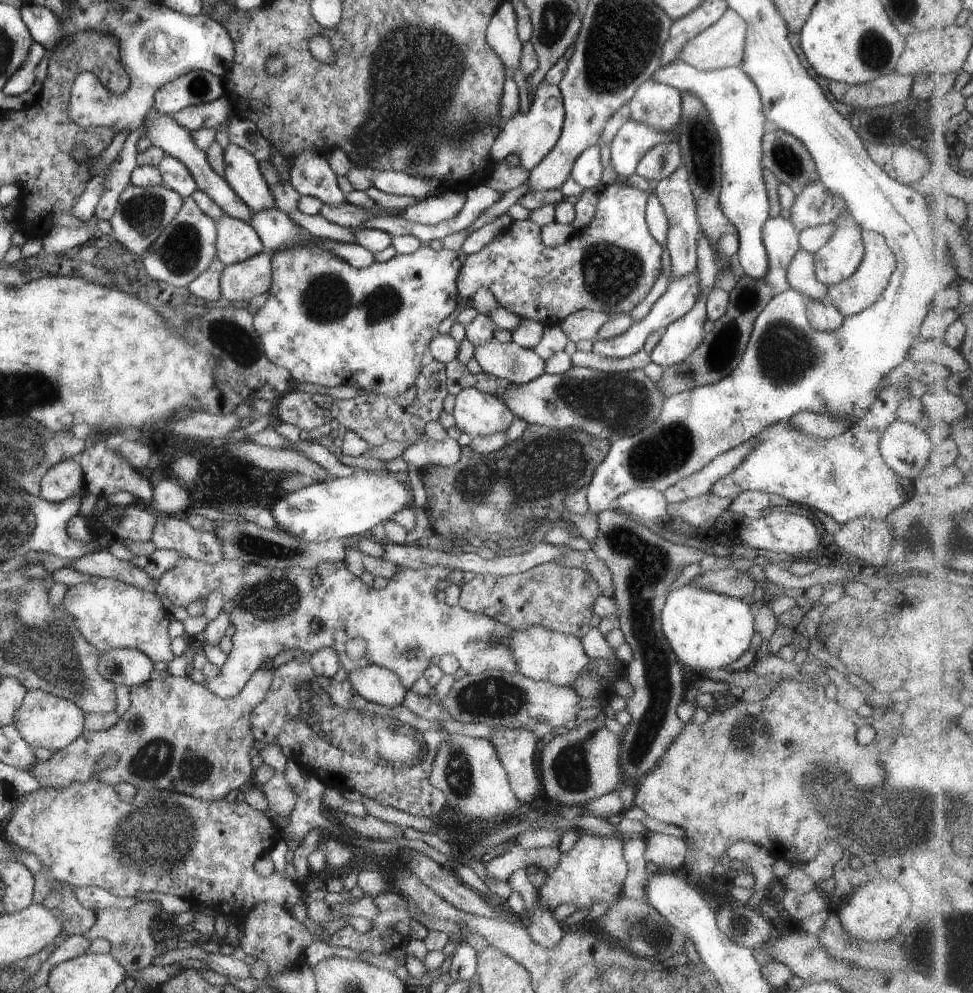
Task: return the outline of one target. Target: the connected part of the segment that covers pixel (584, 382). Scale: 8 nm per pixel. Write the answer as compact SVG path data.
M569 367L561 375L543 373L525 384L509 383L497 397L517 418L529 425L555 430L573 428L610 443L616 438L641 432L659 414L665 400L665 396L659 394L656 383L649 380L642 369L610 374L585 367Z

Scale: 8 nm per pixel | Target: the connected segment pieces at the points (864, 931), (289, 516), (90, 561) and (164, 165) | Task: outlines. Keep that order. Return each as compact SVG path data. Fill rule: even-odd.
M877 878L875 882L867 882L865 886L861 886L857 892L853 890L847 899L845 906L839 910L838 917L849 940L876 943L879 939L885 942L899 938L899 925L909 914L911 906L907 890L903 886L885 878Z
M386 471L383 474L377 472L355 472L347 477L335 477L333 480L318 481L307 487L300 488L293 492L283 494L275 500L269 514L277 526L301 540L309 542L325 542L329 539L355 539L363 535L367 529L371 529L381 520L387 521L389 516L401 508L407 508L411 502L411 488L405 482L399 482L395 474Z
M101 549L93 554L85 554L77 560L71 560L68 566L75 572L87 574L87 576L97 576L111 578L111 580L119 580L123 584L135 586L139 590L145 592L155 592L155 584L157 580L151 580L143 570L135 568L128 561L118 560L113 557L107 549Z
M165 155L156 166L162 178L162 185L177 192L181 198L190 196L196 189L195 181L185 168L185 164L179 162L177 158Z

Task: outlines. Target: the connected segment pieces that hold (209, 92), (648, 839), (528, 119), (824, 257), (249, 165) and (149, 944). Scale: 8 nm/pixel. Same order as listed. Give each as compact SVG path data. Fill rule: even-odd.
M193 69L157 88L152 107L161 114L172 115L186 106L206 103L223 94L222 77Z
M653 832L644 837L643 860L654 864L660 871L681 871L687 845L682 838Z
M544 81L539 82L539 86L535 88L530 101L529 110L526 113L521 113L521 116L523 116L523 128L515 128L515 116L511 118L511 124L507 122L502 126L499 134L493 140L493 144L491 144L491 148L489 148L489 158L493 162L499 162L505 156L513 154L517 156L519 166L529 172L541 162L541 159L550 151L550 148L553 148L553 144L557 142L560 135L564 118L564 106L559 87L547 84Z
M847 211L841 212L841 216L830 223L833 224L833 232L829 240L812 254L815 280L825 286L849 278L864 256L863 230Z
M231 143L225 145L222 155L223 178L245 206L255 212L276 208L267 182L259 172L253 155Z
M139 901L127 909L106 907L99 909L93 924L82 934L87 940L105 938L110 944L110 955L121 964L127 976L145 968L154 957L156 942L149 935L151 920L160 916L162 906L158 902ZM160 905L160 906L159 906Z

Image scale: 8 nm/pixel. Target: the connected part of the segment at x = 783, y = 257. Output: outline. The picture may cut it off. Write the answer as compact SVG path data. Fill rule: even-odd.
M768 217L761 227L761 238L765 254L767 254L767 274L759 278L771 286L773 296L781 294L789 288L786 278L786 268L791 257L800 248L798 245L798 232L793 228L791 221L783 217Z

